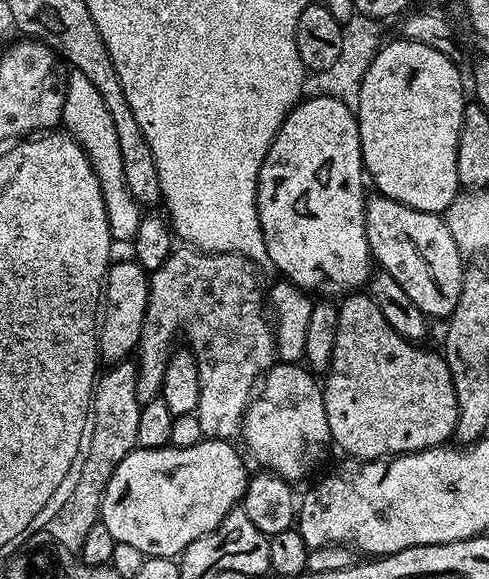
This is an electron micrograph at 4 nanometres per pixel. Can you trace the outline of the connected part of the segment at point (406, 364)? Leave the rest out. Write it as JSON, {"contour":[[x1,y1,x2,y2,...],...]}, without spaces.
{"contour":[[352,293,339,304,338,337,334,337,334,353,328,364,326,374,322,379,322,388,325,401,326,418,329,421,331,442,340,446,346,454,352,455,353,460,384,459,398,455,409,455,412,451,424,451,427,447,438,447,447,444,455,436,456,422,458,421,458,401,454,393,454,381,450,377,450,369,446,365,443,354,427,351,419,342,412,342,400,336,390,327,389,321,382,315,381,309,368,293]]}

